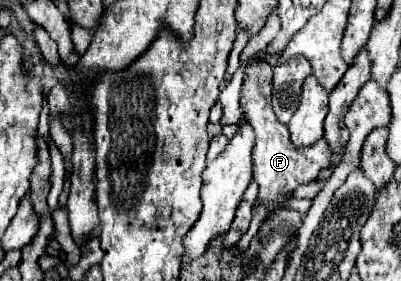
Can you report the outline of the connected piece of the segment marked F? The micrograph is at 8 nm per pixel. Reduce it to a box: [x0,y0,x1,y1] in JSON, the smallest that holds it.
[240,57,344,205]

